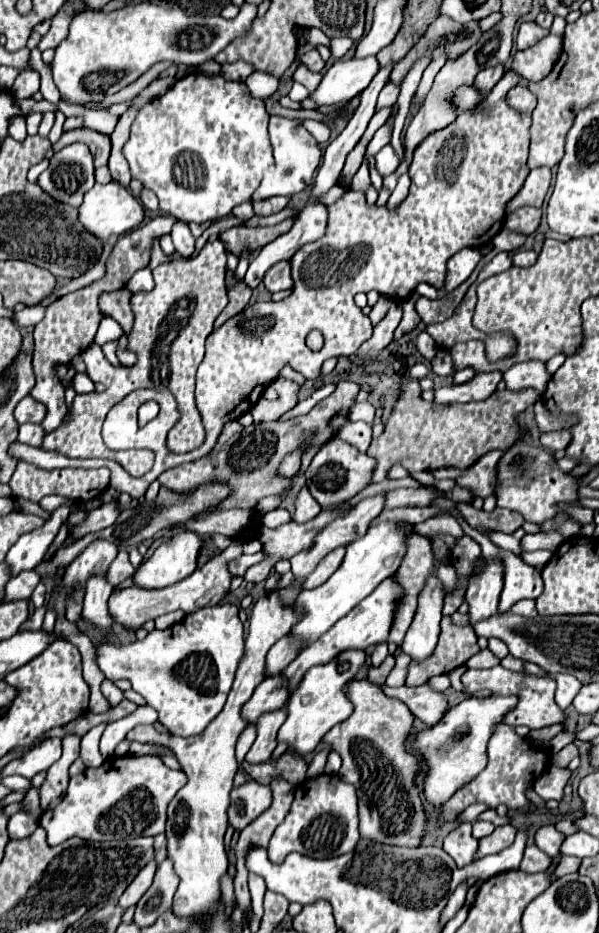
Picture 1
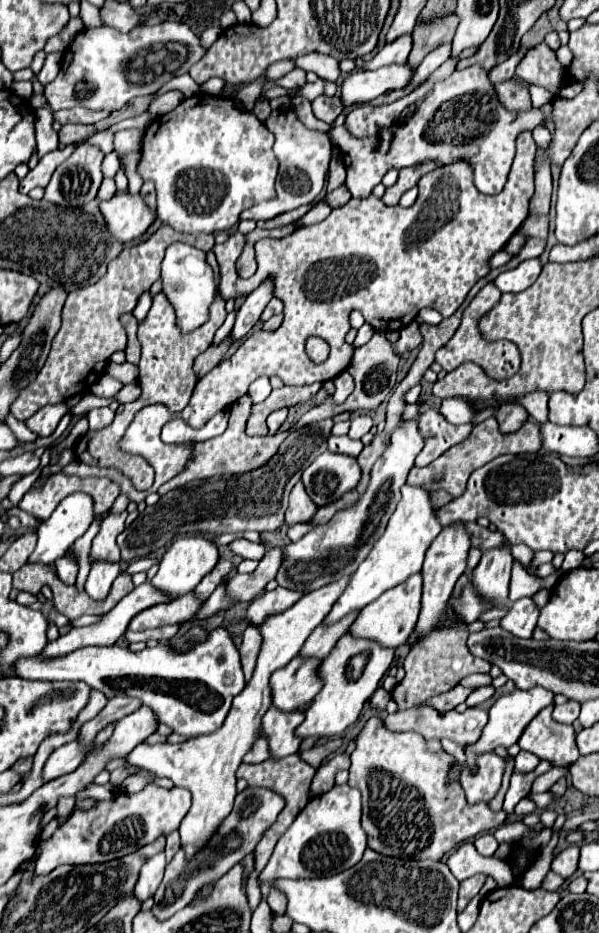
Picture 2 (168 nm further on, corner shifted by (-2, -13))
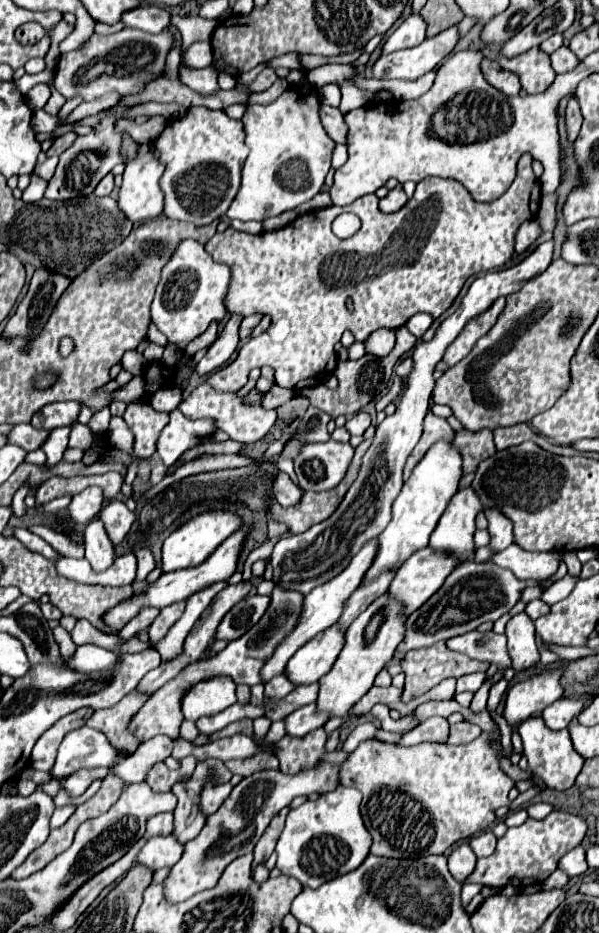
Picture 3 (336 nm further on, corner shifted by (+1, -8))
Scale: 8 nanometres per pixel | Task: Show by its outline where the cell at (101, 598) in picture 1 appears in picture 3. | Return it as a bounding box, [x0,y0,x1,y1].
[83,520,115,572]

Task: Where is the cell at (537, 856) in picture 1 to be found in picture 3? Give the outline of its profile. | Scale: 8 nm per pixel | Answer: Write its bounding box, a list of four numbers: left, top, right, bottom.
[541,870,569,890]

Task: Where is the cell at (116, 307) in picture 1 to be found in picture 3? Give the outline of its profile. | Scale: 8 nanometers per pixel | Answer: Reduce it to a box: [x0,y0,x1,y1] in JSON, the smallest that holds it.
[123,350,147,376]

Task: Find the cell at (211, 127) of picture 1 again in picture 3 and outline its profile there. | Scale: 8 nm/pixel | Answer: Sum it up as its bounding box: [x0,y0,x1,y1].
[153,106,249,226]

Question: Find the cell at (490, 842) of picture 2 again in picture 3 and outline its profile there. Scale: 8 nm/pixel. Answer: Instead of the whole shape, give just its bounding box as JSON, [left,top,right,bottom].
[469,830,497,858]

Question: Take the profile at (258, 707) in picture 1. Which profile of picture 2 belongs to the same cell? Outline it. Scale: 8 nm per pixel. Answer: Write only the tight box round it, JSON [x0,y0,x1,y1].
[270,657,322,713]

